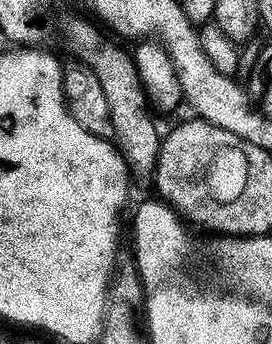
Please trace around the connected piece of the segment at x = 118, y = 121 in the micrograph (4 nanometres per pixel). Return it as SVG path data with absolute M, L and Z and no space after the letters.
M78 16L70 19L64 26L64 38L66 44L71 54L77 57L75 59L80 61L83 65L91 68L96 74L98 80L100 80L100 86L102 86L102 91L104 91L108 103L108 109L110 109L111 112L114 132L113 141L115 147L119 149L119 152L128 158L140 155L144 148L146 151L150 152L150 154L155 153L160 138L158 133L156 134L156 126L145 107L145 104L148 104L148 98L139 78L138 68L134 64L134 59L128 52L125 53L120 47L112 44L98 30L99 25L97 23L94 24Z

